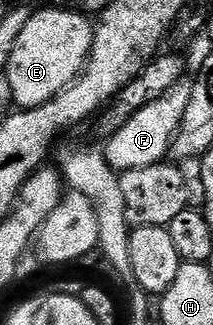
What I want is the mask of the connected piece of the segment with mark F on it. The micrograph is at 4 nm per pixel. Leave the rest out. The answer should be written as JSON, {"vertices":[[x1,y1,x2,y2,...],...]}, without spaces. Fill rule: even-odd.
{"vertices":[[179,83,162,97,156,97,155,100,145,104,142,109,130,115,127,123,123,123,119,131,112,133,106,140,109,142,103,146,105,158,111,168,116,169,118,174,122,174,135,171,139,167,162,164,170,156,173,138,181,130,181,120,187,111,192,90,192,84]]}

